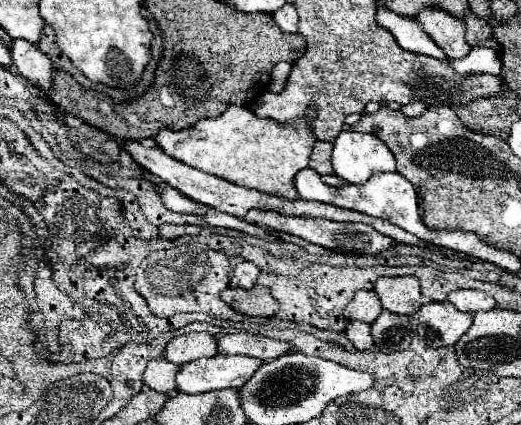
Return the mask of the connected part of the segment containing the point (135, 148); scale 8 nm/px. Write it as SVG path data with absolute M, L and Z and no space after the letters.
M126 140L126 144L120 144L120 148L132 156L132 160L142 166L144 170L148 170L150 174L158 176L162 182L170 184L172 188L178 188L182 194L186 194L188 198L194 198L202 204L208 204L220 212L228 212L232 216L238 216L238 218L244 218L248 210L252 208L260 208L260 210L274 210L274 212L282 212L286 216L314 216L316 218L316 212L318 210L324 210L324 204L320 202L304 202L304 200L292 200L292 202L286 202L282 198L276 198L276 196L262 196L262 192L256 192L256 190L250 190L250 188L242 188L242 186L236 186L236 184L230 184L226 180L218 180L218 176L212 176L212 174L206 174L206 172L198 172L196 168L190 168L170 156L166 156L162 150L158 148L146 148L142 146L138 140Z

